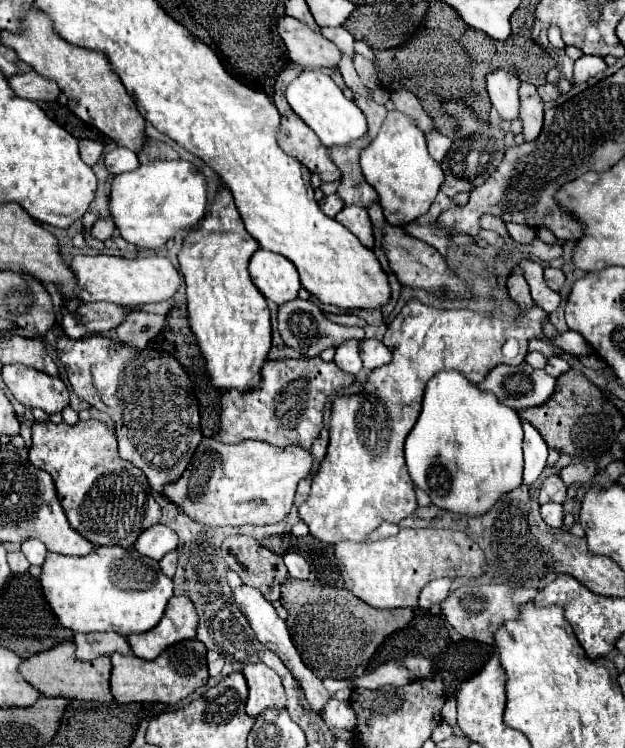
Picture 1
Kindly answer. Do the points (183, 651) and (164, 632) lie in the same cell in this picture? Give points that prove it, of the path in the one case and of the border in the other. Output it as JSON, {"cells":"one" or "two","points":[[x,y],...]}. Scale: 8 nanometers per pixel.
{"cells":"two","points":[[132,653],[144,660],[155,660],[166,648],[178,642],[196,639]]}

